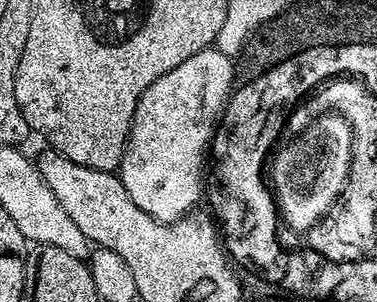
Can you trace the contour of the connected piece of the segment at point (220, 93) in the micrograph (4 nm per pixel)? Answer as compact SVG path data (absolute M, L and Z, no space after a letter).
M211 46L192 54L188 62L180 62L176 70L168 70L152 86L142 92L134 117L130 122L130 136L122 152L122 161L118 163L116 175L121 180L124 190L154 220L173 222L187 215L204 192L204 164L202 155L207 155L211 147L211 137L220 123L220 117L226 107L226 101L235 87L235 61L223 54L216 46Z

